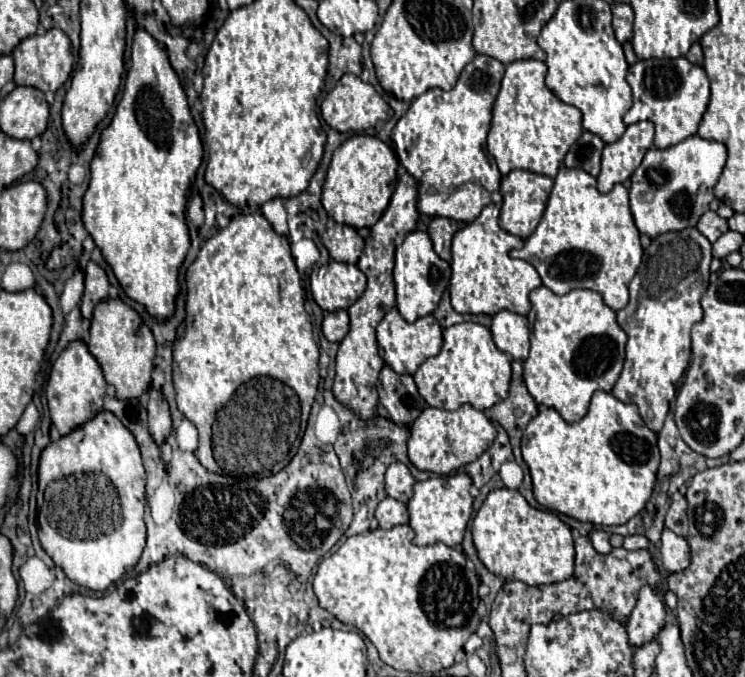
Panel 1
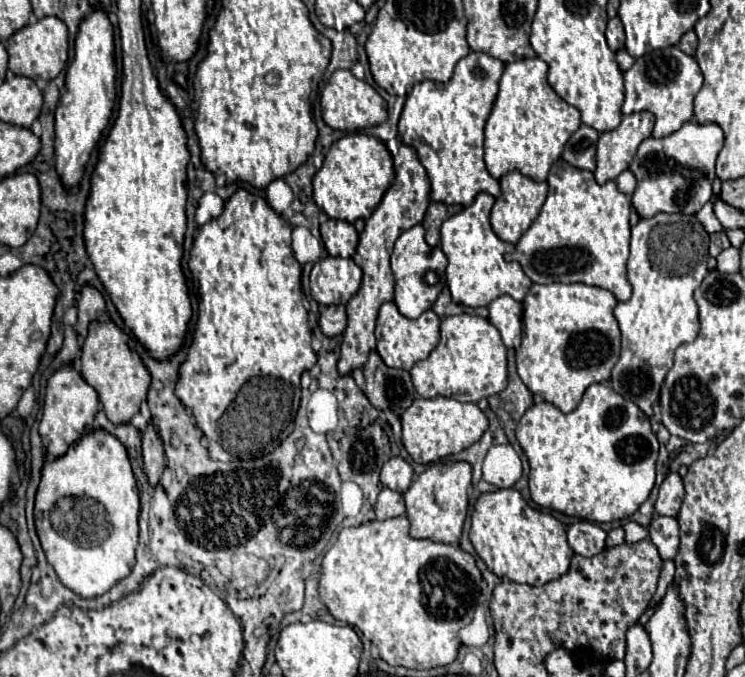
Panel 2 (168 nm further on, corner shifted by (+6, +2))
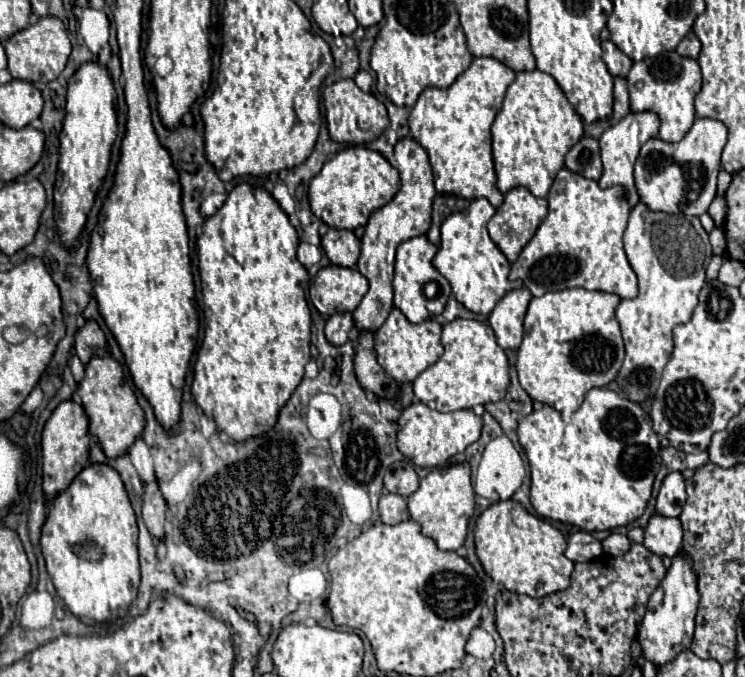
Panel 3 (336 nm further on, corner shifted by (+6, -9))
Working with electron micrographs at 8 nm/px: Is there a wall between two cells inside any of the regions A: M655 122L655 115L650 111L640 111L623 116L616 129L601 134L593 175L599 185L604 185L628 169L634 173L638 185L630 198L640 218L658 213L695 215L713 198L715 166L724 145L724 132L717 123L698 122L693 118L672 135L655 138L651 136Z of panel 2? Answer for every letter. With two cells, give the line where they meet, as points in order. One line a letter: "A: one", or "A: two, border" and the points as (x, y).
A: two, border (650, 136), (637, 147), (628, 166), (629, 168)

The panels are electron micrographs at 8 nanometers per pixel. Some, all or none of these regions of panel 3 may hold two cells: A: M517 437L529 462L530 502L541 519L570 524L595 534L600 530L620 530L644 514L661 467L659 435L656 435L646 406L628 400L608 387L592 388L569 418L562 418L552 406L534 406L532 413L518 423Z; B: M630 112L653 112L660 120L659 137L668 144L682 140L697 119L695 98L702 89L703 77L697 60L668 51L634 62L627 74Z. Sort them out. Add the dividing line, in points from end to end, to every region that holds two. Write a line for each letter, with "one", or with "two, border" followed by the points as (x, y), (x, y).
A: one
B: one

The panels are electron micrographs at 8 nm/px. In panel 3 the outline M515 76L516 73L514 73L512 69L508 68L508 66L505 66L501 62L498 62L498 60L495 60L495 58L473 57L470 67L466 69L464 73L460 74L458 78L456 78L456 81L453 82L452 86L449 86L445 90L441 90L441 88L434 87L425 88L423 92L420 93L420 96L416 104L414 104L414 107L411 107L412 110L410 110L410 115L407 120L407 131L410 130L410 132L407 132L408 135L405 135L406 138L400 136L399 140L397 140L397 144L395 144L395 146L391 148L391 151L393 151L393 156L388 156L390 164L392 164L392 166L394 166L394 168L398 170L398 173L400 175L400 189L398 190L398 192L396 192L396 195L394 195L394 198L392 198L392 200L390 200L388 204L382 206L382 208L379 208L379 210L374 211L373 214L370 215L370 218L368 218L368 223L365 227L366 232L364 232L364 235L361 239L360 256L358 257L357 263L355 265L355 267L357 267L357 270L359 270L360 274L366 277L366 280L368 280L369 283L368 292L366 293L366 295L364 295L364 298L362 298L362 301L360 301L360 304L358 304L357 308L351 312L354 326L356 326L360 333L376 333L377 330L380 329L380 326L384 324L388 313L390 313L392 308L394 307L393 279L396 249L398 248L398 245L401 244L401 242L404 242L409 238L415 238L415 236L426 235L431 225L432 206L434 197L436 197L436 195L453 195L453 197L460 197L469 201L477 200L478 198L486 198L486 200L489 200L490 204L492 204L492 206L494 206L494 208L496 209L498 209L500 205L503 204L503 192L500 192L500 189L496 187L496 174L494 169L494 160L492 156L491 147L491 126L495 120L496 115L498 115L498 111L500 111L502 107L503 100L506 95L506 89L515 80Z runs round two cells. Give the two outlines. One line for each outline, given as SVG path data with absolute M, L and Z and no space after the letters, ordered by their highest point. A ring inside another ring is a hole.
M473 57L472 63L470 67L464 71L464 73L460 74L456 81L453 82L452 86L449 86L445 90L441 90L441 88L425 88L423 92L420 93L420 96L414 104L414 107L411 107L410 115L407 120L407 132L408 136L411 136L415 142L418 142L424 150L426 150L428 154L428 159L430 165L432 167L434 187L436 189L437 195L453 195L453 197L460 197L466 200L472 201L477 200L478 198L486 198L486 200L490 201L490 204L494 206L494 208L498 209L501 204L503 204L504 195L503 192L500 192L500 189L496 187L496 174L494 169L494 160L492 156L492 147L491 147L491 126L495 120L496 115L498 115L498 111L500 111L504 97L506 95L506 89L512 82L515 80L516 73L512 71L512 69L508 68L495 58L476 58Z
M400 136L397 144L391 148L393 156L388 160L400 175L400 189L388 204L370 215L361 239L361 252L355 267L366 277L369 289L357 308L353 310L354 326L362 332L376 333L384 324L393 304L393 279L395 254L398 245L409 238L426 235L431 225L431 213L434 197L437 192L434 187L432 167L428 154L411 136Z

